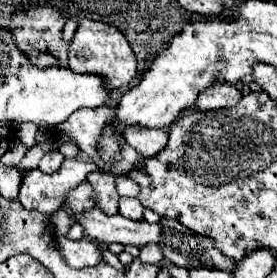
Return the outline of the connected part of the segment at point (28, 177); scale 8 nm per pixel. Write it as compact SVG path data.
M65 159L61 169L53 175L41 173L39 169L31 169L23 177L19 203L25 209L35 209L39 213L51 215L63 205L65 195L73 187L83 183L93 169L97 169L97 165L83 163L79 159Z

